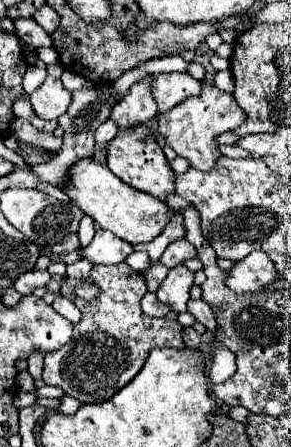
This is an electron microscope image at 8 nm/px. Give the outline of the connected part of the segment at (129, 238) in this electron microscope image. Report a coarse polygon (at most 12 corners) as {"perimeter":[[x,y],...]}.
{"perimeter":[[93,159],[63,189],[101,229],[151,241],[173,209]]}

